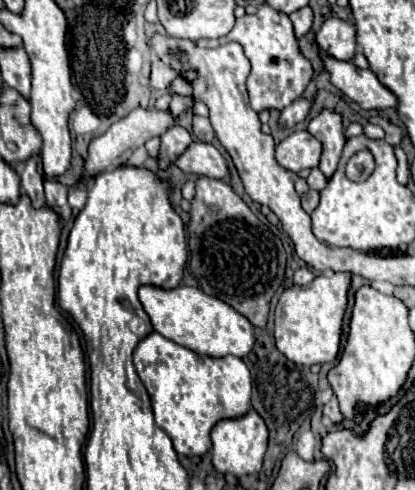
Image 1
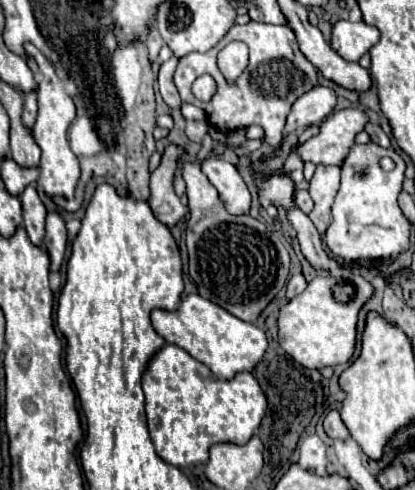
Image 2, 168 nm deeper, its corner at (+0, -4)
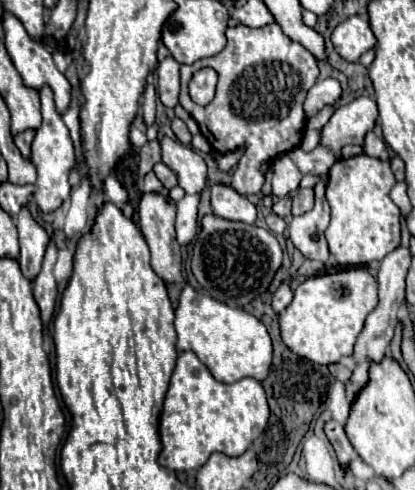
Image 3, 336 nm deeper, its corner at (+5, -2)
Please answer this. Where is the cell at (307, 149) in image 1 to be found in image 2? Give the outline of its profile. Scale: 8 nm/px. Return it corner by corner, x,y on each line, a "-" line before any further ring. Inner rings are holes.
345,108
333,112
319,126
319,134
307,140
305,144
297,144
299,156
305,162
315,164
331,164
341,166
349,148
353,146
355,136
367,124
367,112
361,108

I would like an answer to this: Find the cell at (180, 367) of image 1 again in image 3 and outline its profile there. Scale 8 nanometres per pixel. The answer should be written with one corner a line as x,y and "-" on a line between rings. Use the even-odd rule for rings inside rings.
182,352
176,360
176,368
172,372
170,386
164,398
164,406
162,406
162,414
160,414
158,432
160,432
162,450
158,454
158,464
170,470
186,472
186,470
198,470
210,458
212,452
222,452
226,456
238,456
246,448
250,448
250,444
262,434
264,426
268,424
268,414
270,410
268,410
266,394
258,380
242,378
234,384
218,382
210,374
210,370
196,358
194,352

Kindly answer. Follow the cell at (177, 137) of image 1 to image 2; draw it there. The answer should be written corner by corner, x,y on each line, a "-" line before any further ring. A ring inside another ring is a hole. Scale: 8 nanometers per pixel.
169,146
163,154
161,166
151,174
151,184
149,184
151,196
149,196
147,204
149,204
151,212
157,216
157,220
169,228
179,224
183,220
183,216
187,214
187,206
183,206
179,202
179,198
173,190
173,174
175,174
179,154
181,154
181,150
177,146

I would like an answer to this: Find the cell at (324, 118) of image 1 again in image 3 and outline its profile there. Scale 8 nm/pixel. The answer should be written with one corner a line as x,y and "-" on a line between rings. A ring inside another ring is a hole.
322,174
318,184
314,186
314,208
308,214
296,216
288,230
290,230
290,240
294,246
310,260
328,260
328,244
324,238
324,230
328,228
330,222
330,206
326,200
326,184
328,184
328,174

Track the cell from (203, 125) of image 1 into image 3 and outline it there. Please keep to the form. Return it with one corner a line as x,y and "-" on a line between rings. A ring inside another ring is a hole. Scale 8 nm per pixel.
174,118
174,120
172,120
172,130
174,130
176,138
178,138
182,144
190,144
192,134
190,134
188,126
186,126
186,124
184,124
180,118

